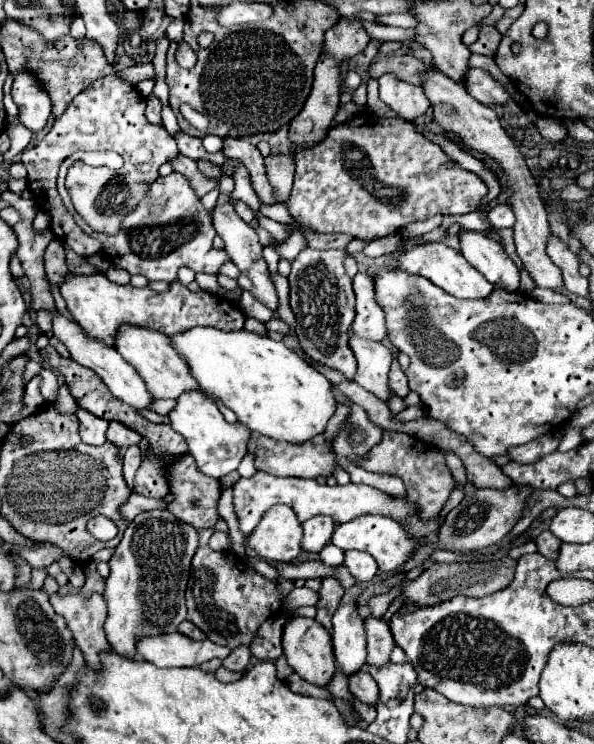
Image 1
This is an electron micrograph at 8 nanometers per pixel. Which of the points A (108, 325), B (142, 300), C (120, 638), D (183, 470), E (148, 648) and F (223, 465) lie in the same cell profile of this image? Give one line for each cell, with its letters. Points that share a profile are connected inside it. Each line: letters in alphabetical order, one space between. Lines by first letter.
A B
C
D
E
F

